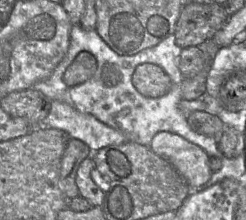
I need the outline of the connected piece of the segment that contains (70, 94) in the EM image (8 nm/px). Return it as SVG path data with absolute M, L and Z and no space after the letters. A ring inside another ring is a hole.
M72 25L70 44L65 57L57 65L50 77L35 83L32 88L29 89L43 93L50 100L64 102L82 113L93 115L107 126L123 132L127 136L127 141L133 141L150 147L152 138L156 133L167 131L177 134L199 146L205 151L209 158L216 157L221 160L223 154L218 149L215 138L199 134L192 130L186 120L186 115L179 108L179 103L183 99L180 85L184 77L179 69L179 56L182 49L183 48L176 44L175 36L172 34L157 45L144 49L134 55L119 55L101 39L96 30L86 31L82 29L81 25ZM143 64L157 65L168 73L173 85L167 94L162 97L147 99L139 94L133 87L131 75L137 66Z

